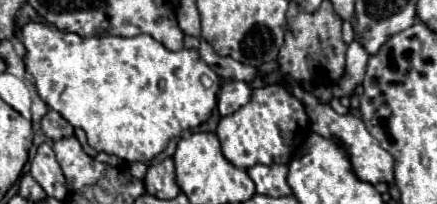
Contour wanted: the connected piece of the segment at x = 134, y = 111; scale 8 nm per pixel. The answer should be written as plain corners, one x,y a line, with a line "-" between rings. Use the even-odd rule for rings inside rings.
28,23
22,33
26,47
26,69
30,69
36,79
40,99
74,127
84,129
88,143
96,151
112,153
124,161
150,161
168,145
172,137
178,137
182,131
194,129
208,121
216,107
220,79
200,59
196,49
168,51
150,35
130,39
114,35
80,37
74,33
62,33
54,25
42,23

